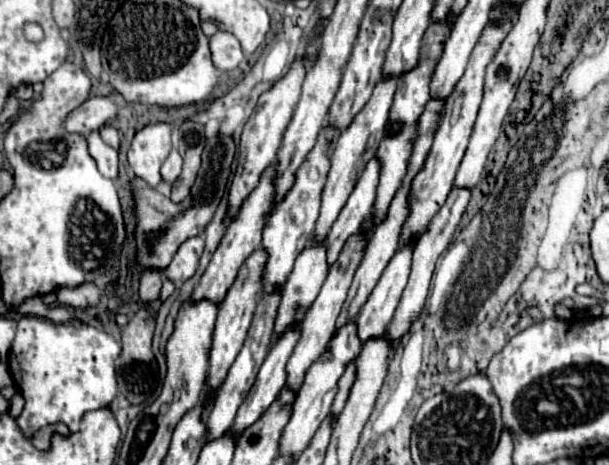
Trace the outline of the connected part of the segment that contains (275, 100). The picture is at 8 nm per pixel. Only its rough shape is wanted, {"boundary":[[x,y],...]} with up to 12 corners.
{"boundary":[[308,61],[258,99],[244,125],[230,217],[276,159]]}

